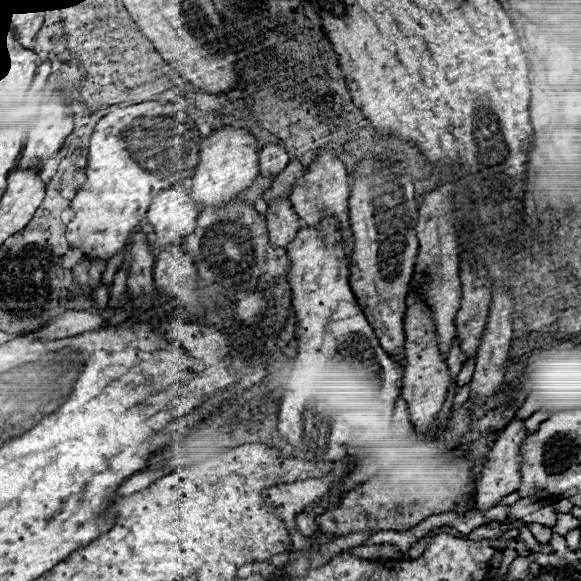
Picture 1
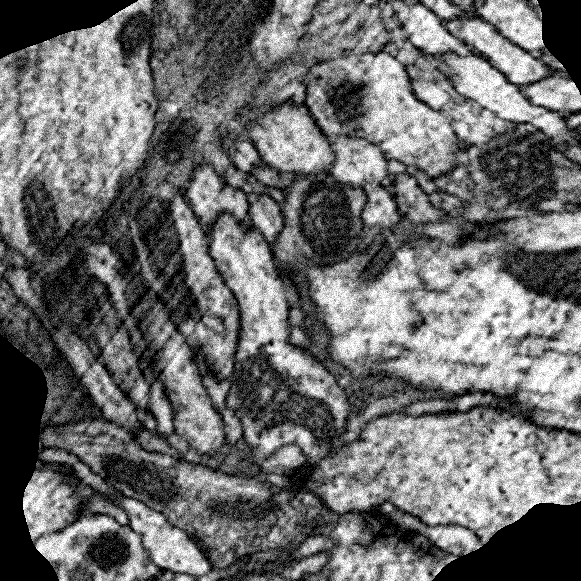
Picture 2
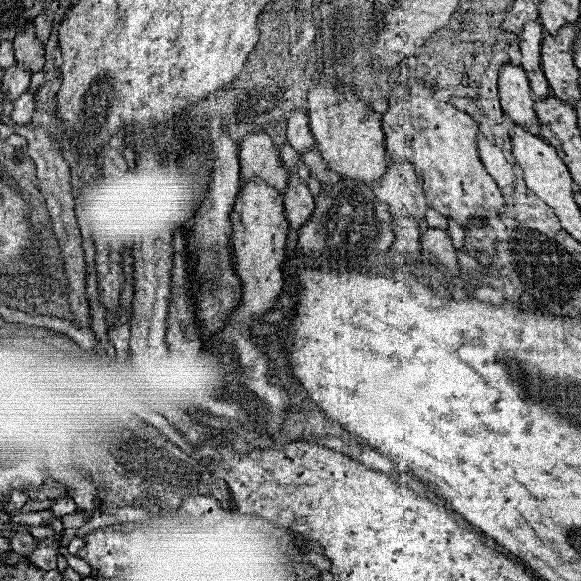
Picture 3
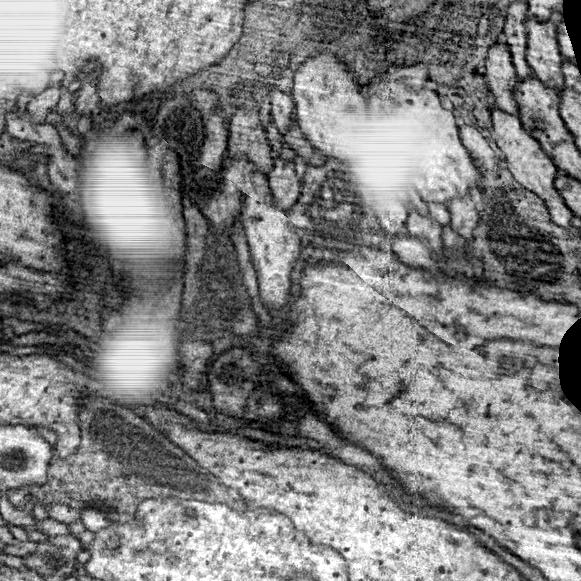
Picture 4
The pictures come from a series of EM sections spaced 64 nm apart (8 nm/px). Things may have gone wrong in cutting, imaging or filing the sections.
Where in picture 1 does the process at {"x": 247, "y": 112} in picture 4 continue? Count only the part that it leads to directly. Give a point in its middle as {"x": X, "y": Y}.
{"x": 325, "y": 188}

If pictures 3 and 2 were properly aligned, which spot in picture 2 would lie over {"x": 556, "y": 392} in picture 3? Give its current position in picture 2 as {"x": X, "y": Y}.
{"x": 574, "y": 272}

